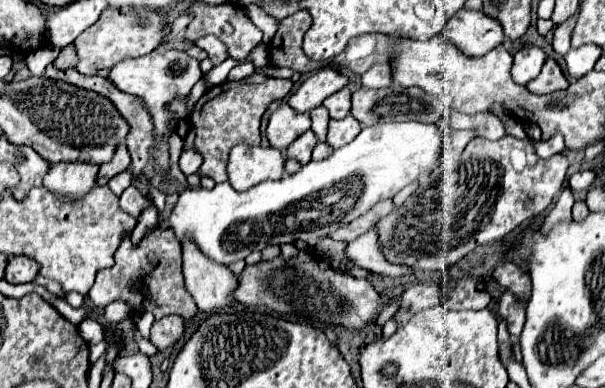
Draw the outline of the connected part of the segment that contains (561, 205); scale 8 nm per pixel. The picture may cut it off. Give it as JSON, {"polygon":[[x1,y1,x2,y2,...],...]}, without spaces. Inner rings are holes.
{"polygon":[[561,192,561,196,559,196,559,200,555,202,553,210,545,216,545,222,543,222,543,226,541,226,541,232,549,232,551,226,557,224,557,222,561,222,561,220,571,220,573,202,575,202,573,192]]}

